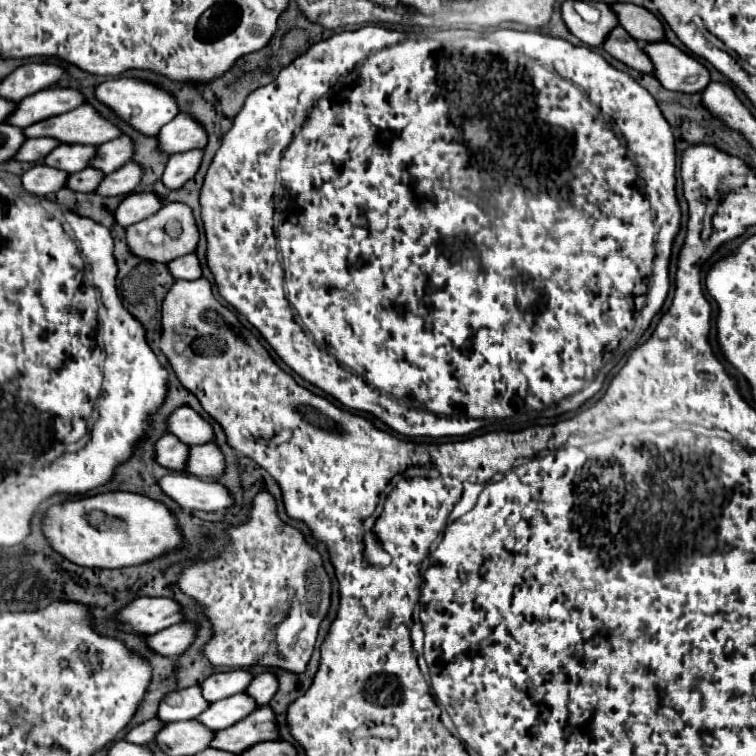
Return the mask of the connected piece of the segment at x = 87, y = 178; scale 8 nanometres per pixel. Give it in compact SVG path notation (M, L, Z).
M85 168L81 172L71 174L71 178L67 180L67 188L79 190L79 192L93 192L93 190L97 190L97 186L101 184L103 178L105 178L105 174L101 170Z

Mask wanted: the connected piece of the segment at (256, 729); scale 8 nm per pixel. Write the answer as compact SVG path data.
M261 706L255 710L255 714L249 714L243 722L219 730L219 738L215 738L215 748L227 750L233 754L243 754L243 750L255 746L255 742L267 742L267 740L281 740L277 716L271 706Z

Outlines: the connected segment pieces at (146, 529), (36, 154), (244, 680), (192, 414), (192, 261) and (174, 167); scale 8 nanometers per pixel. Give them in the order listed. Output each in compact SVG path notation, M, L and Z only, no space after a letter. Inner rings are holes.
M103 492L51 506L43 532L53 550L89 568L125 568L155 560L183 546L185 536L177 516L153 498L133 492Z
M29 138L21 150L17 152L15 160L21 162L41 162L45 154L49 154L53 148L57 148L59 142L55 138Z
M229 670L229 672L217 672L211 674L201 686L203 686L203 696L209 702L217 702L223 698L229 698L233 694L239 694L243 690L247 690L247 686L251 684L255 676L249 670Z
M177 408L169 418L169 430L189 446L207 444L215 438L213 426L191 408Z
M195 252L185 254L181 258L175 258L173 262L169 262L169 270L173 274L173 278L183 278L183 280L197 280L203 276L201 272L201 262L197 258Z
M201 148L187 150L183 154L173 154L167 162L167 168L163 174L163 184L167 188L181 188L187 180L191 180L195 176L195 172L201 166L201 160L203 160Z

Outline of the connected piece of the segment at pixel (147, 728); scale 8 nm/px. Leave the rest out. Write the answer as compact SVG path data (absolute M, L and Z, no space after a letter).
M153 718L151 722L143 722L137 728L133 728L125 740L133 742L133 744L151 744L155 742L155 736L159 734L159 730L163 728L163 722L159 718Z

